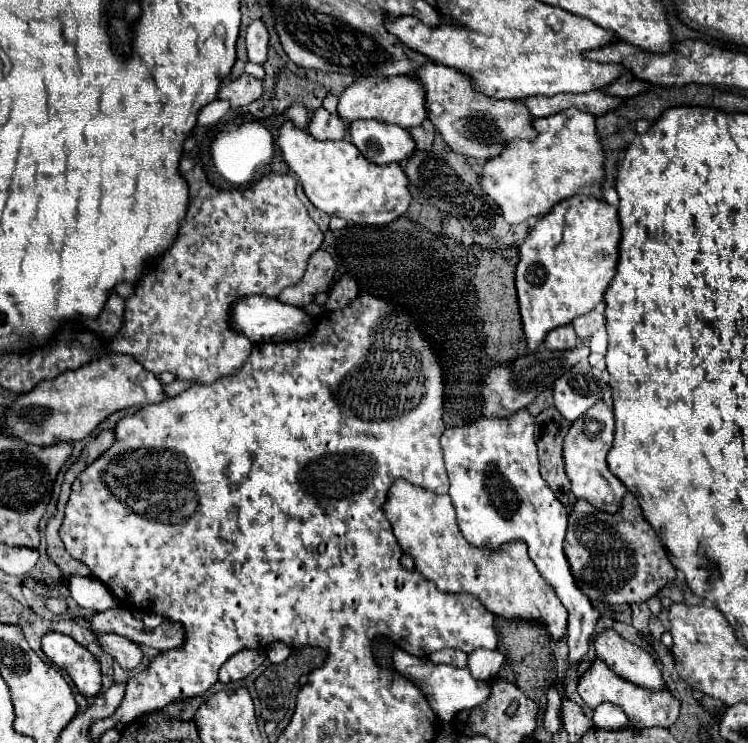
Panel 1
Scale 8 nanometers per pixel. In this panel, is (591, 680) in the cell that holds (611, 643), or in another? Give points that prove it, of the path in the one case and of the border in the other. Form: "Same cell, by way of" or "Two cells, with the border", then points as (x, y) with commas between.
Two cells, with the border (596, 658), (604, 661), (614, 673), (631, 681), (633, 684), (646, 686), (653, 690), (660, 690), (666, 687)

